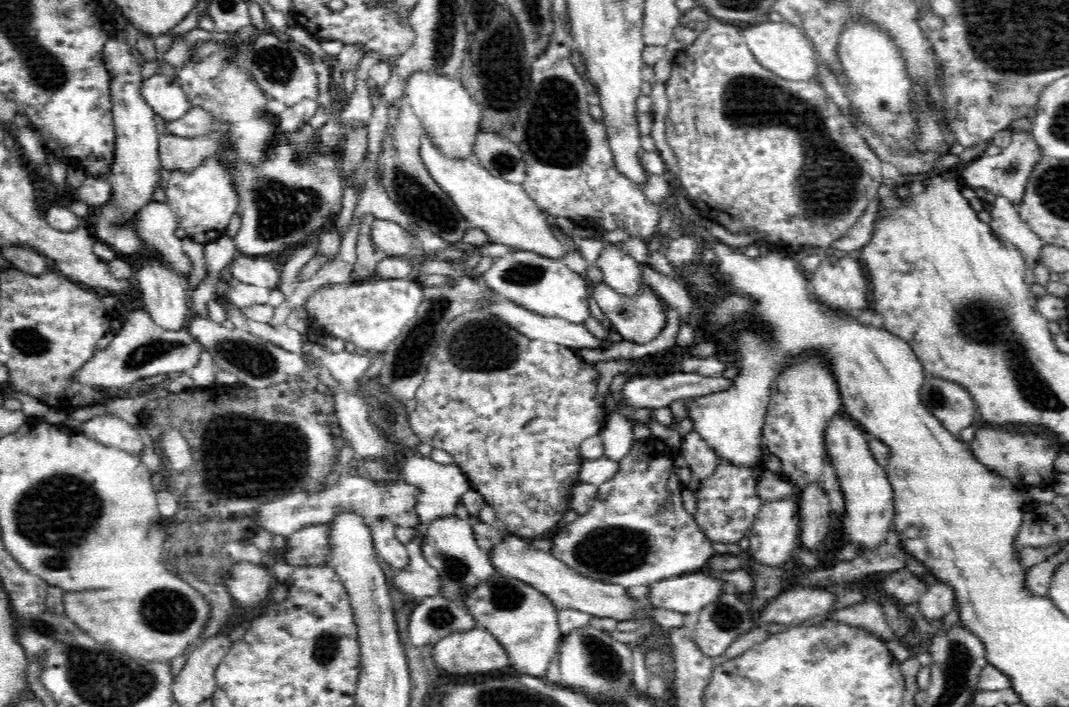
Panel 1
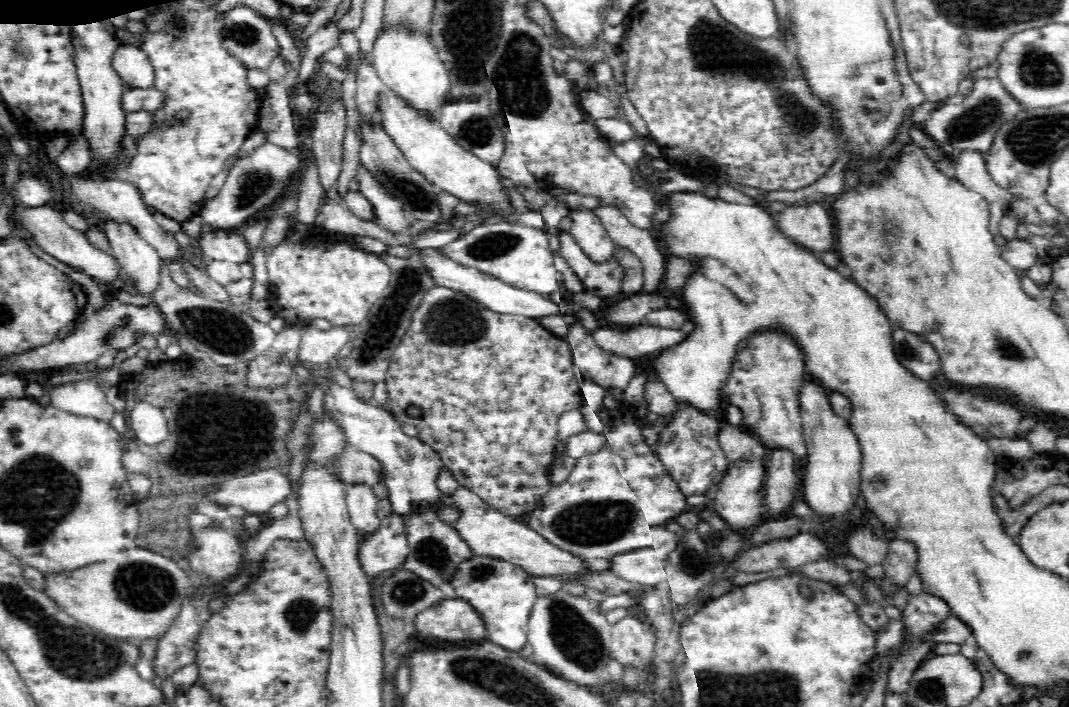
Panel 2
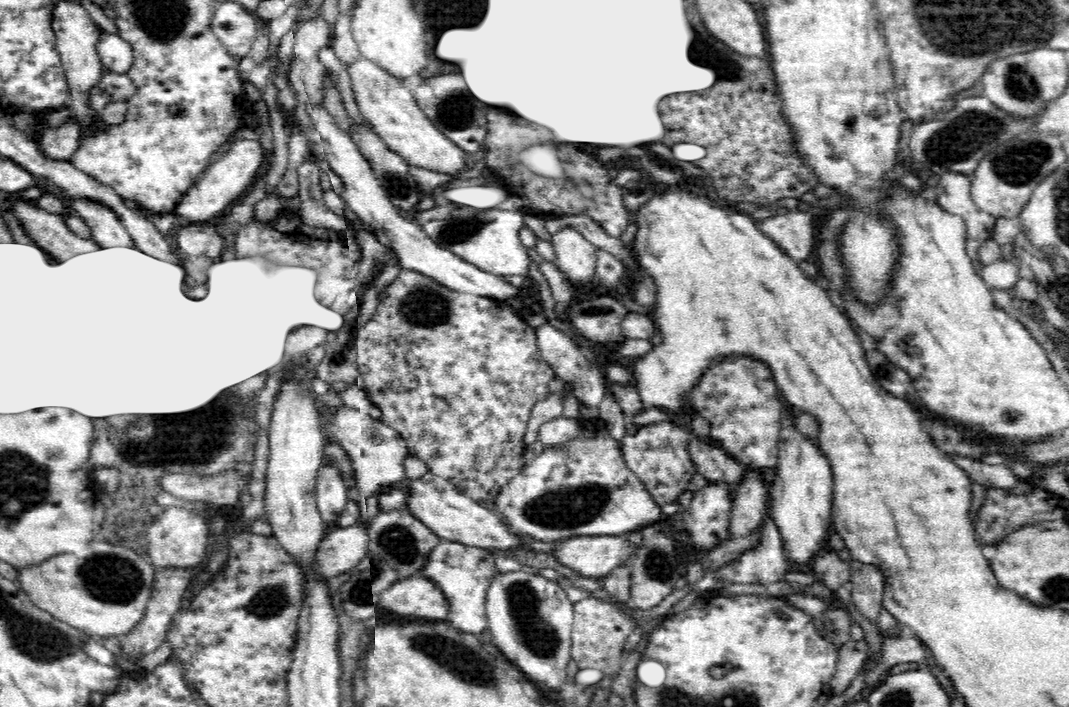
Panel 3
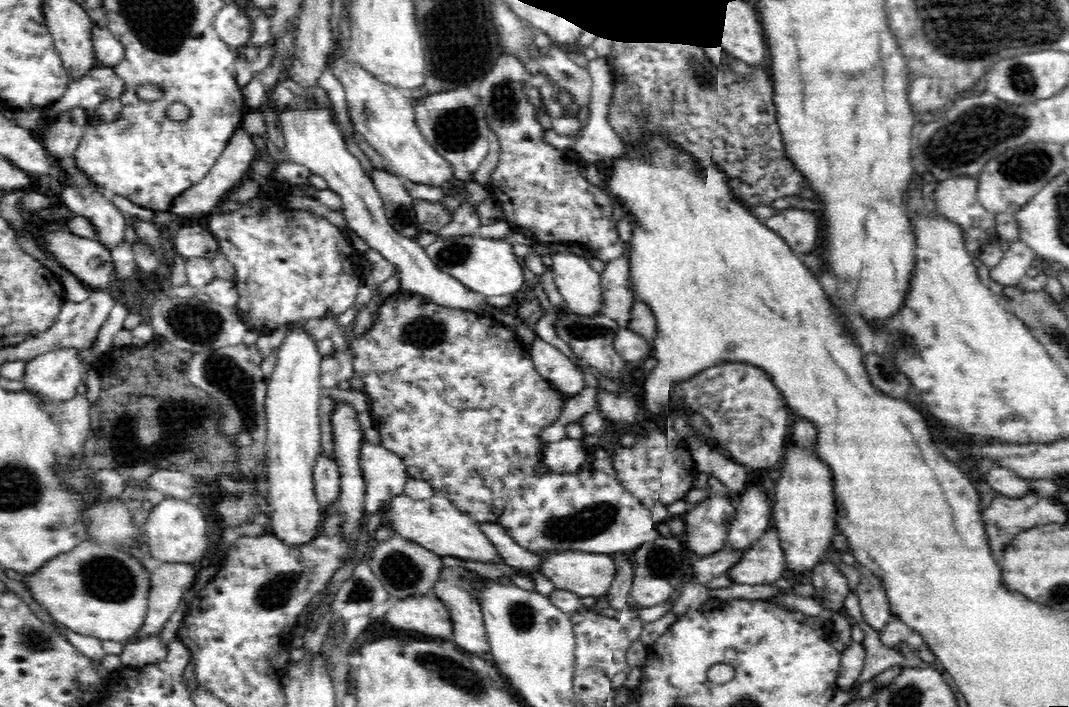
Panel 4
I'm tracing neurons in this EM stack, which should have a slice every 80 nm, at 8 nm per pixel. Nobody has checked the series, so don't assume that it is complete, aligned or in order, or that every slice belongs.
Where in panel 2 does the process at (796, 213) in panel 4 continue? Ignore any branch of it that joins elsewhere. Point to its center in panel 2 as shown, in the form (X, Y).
(810, 225)

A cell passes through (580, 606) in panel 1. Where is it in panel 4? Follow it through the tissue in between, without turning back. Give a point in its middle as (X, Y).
(437, 525)

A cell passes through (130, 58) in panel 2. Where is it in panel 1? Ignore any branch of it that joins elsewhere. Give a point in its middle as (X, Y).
(166, 98)

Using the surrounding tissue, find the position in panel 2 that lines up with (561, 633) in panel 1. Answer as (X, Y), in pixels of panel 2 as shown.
(534, 605)

